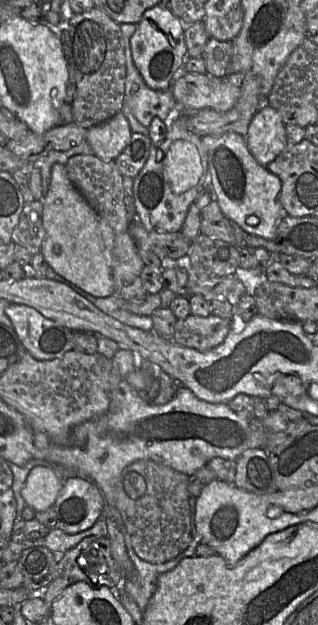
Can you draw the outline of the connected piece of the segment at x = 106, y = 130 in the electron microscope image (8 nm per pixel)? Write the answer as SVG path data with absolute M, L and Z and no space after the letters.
M119 112L111 119L88 129L86 141L97 157L104 161L115 161L128 145L132 133L128 119Z

